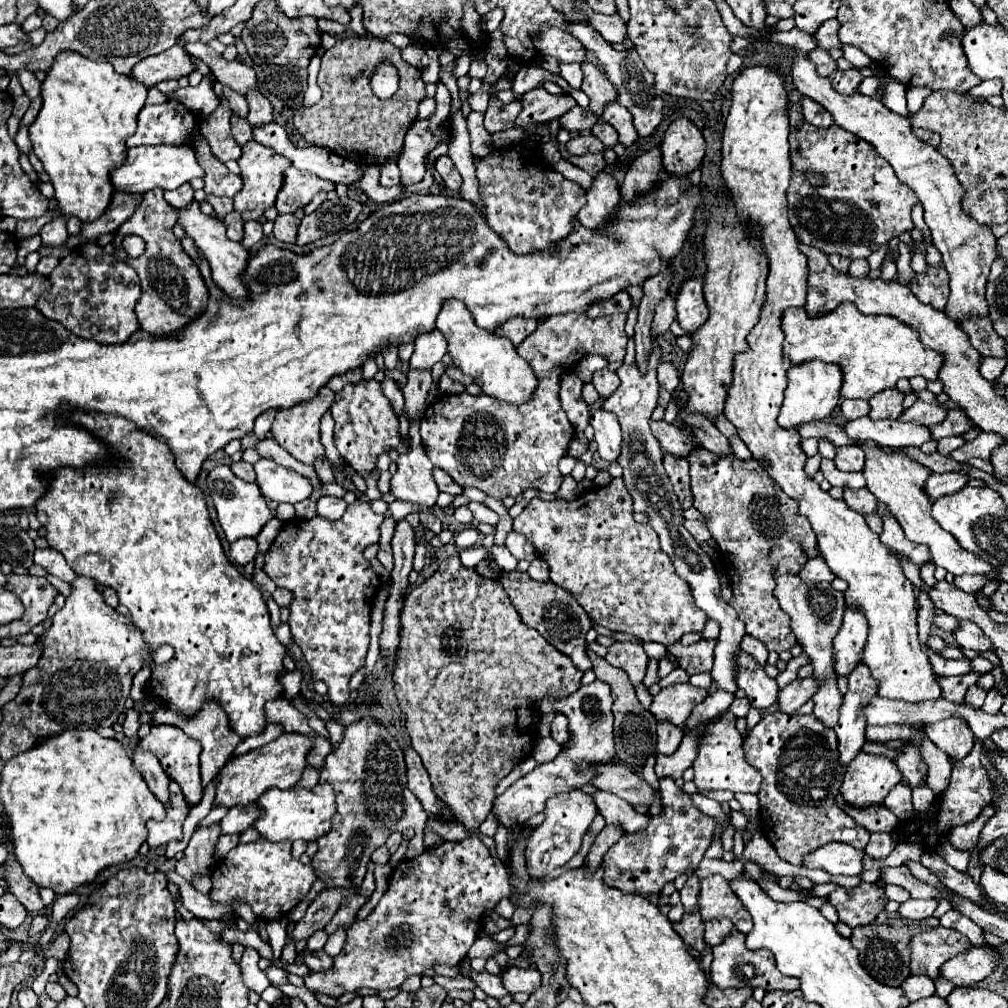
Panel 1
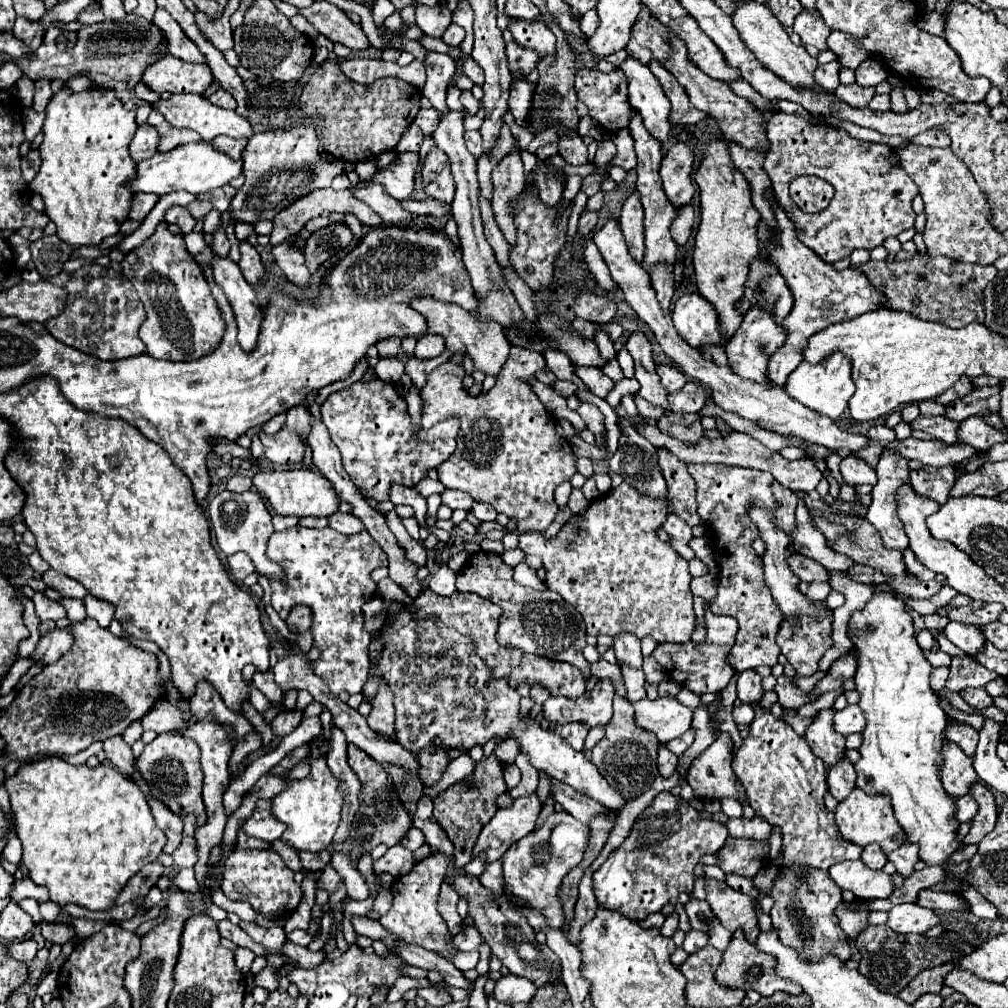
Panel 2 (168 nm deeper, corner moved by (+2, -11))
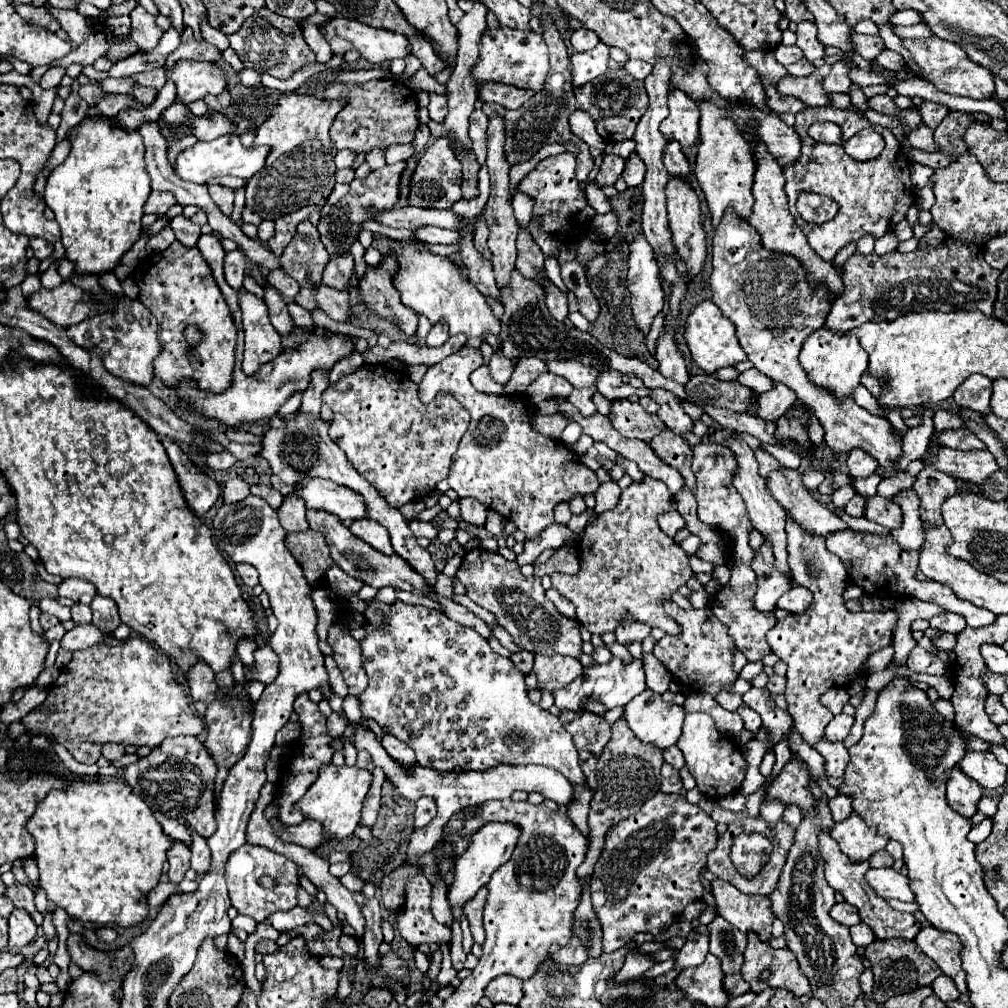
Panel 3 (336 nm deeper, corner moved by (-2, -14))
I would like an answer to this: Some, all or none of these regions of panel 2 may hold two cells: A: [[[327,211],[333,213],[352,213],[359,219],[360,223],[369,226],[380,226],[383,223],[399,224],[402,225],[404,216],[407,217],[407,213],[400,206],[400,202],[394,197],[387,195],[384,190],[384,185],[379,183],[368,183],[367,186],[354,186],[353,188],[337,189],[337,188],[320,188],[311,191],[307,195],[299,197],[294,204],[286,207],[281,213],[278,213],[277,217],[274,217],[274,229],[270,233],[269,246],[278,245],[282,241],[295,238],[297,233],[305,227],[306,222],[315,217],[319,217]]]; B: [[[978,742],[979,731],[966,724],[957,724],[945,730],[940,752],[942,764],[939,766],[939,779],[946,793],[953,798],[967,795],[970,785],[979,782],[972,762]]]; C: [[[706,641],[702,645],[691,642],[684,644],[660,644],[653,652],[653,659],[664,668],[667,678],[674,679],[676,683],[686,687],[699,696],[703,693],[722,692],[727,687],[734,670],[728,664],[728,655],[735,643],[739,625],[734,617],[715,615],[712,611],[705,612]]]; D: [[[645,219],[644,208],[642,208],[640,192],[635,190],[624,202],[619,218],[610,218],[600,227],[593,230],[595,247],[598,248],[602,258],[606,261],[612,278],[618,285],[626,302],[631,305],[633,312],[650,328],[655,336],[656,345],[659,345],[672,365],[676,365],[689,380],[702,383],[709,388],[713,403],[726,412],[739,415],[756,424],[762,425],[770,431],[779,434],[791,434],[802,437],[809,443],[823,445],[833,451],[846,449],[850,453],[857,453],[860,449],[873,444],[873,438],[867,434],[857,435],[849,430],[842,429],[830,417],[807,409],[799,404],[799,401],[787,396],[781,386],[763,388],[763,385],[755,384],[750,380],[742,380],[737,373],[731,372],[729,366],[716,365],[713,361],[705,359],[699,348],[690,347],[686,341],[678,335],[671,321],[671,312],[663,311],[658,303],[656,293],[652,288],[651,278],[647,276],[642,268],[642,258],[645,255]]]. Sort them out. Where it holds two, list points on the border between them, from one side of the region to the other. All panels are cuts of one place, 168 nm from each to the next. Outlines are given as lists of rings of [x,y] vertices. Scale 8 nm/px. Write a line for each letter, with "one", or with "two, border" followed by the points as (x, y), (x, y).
A: two, border (348, 190), (359, 200), (364, 201), (383, 222)
B: two, border (945, 738), (947, 737), (955, 742), (971, 758)
C: one
D: two, border (619, 218), (618, 222), (626, 248), (640, 264)

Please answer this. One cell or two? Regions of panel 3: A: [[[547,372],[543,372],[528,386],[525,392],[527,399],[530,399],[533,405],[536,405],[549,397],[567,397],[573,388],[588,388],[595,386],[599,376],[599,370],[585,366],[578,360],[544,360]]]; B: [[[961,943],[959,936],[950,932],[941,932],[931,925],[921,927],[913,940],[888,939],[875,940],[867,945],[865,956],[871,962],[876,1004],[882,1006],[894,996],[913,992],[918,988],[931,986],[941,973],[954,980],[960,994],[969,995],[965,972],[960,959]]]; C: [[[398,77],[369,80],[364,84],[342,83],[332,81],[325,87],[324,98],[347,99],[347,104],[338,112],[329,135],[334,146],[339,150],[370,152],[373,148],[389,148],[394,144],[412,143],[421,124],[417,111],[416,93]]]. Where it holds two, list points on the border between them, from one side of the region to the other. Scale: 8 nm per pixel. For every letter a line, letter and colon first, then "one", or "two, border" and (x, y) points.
A: two, border (547, 372), (550, 371), (561, 375), (573, 387)
B: two, border (913, 940), (936, 964), (941, 972)
C: one

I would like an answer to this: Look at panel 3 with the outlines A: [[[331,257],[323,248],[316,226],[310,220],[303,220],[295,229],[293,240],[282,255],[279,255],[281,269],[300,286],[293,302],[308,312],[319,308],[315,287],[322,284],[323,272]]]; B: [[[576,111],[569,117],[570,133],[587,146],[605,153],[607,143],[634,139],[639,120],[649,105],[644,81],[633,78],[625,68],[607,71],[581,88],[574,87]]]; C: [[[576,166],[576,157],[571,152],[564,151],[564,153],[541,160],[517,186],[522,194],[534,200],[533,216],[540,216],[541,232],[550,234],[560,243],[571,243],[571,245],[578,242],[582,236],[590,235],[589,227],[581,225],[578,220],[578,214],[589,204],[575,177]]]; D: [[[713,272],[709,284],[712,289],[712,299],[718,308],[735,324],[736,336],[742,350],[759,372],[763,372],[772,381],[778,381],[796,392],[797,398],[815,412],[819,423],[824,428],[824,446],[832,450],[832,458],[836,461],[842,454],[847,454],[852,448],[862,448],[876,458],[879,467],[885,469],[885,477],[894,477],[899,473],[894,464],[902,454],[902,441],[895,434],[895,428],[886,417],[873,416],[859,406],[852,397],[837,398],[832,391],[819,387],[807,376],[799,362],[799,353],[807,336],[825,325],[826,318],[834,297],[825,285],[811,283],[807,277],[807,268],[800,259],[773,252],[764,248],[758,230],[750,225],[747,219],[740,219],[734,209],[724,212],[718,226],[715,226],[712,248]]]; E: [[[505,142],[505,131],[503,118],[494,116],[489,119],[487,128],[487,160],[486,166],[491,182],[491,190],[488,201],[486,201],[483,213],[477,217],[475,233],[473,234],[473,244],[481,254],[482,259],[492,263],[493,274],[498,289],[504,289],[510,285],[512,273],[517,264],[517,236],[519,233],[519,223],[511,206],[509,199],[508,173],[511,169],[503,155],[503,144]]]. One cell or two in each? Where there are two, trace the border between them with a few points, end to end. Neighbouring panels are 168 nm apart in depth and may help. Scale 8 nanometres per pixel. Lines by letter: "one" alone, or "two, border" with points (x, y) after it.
A: one
B: two, border (576, 109), (587, 113), (594, 123), (597, 132), (607, 142)
C: one
D: one
E: two, border (483, 213), (488, 231), (486, 243), (492, 255), (491, 261)

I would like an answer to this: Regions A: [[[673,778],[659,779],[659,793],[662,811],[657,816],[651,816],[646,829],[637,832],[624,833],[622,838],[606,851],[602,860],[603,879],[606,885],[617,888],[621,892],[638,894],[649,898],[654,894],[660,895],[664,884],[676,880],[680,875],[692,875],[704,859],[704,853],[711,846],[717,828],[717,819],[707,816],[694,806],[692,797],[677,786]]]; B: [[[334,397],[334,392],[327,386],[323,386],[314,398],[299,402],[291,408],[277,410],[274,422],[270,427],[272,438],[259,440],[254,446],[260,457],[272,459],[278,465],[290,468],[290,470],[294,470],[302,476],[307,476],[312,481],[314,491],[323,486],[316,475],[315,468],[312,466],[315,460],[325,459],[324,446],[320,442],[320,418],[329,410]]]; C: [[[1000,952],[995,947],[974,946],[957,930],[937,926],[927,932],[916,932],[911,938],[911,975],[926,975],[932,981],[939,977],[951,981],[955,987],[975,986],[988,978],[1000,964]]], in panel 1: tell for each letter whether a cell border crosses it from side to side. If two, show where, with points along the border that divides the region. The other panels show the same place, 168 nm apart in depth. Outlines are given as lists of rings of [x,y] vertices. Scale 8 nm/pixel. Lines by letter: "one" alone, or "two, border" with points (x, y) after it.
A: one
B: two, border (272, 437), (297, 460), (311, 465)
C: two, border (972, 946), (948, 959), (940, 967), (939, 976)

